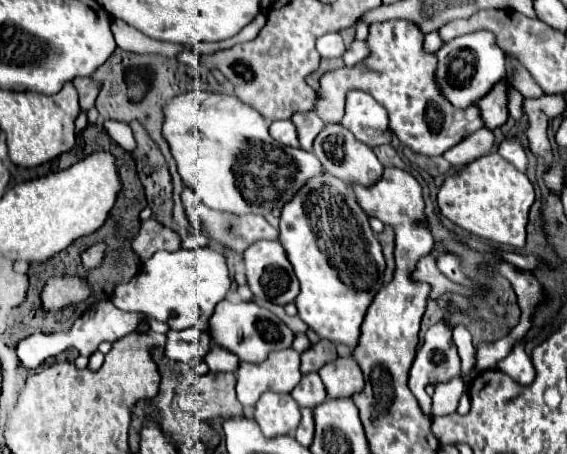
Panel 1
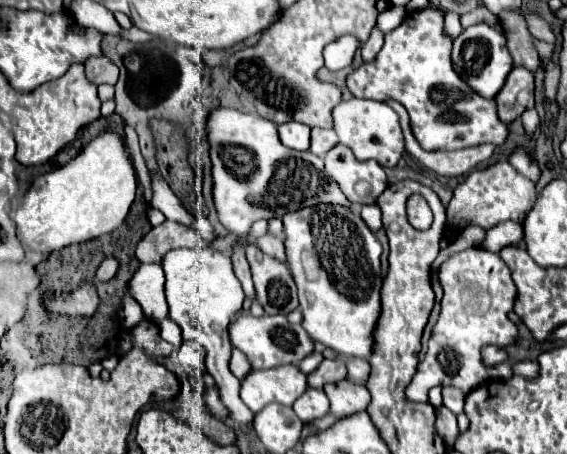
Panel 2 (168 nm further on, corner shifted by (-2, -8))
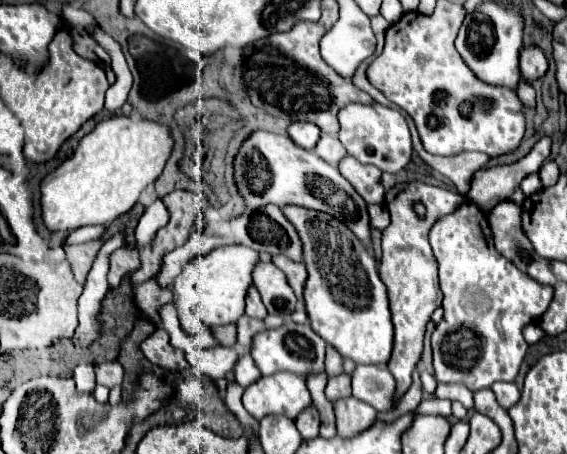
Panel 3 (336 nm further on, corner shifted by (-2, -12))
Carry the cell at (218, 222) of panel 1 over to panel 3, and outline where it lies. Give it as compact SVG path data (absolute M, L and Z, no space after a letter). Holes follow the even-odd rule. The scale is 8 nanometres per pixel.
M272 256L272 262L286 274L288 284L296 292L298 302L302 302L302 288L304 288L304 280L306 280L306 268L304 268L304 264L302 262L294 262L288 256Z

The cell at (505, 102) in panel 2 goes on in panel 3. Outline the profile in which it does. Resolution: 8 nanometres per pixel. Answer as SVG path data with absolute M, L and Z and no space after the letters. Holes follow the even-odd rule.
M530 46L520 52L520 74L524 80L534 82L542 78L546 70L548 70L548 62L538 46Z

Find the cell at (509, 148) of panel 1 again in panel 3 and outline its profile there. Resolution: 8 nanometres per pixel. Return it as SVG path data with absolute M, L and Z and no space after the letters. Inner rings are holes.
M520 80L520 82L518 82L518 96L520 96L520 100L522 100L522 104L524 104L526 108L536 108L536 100L534 100L534 88L532 88L532 84Z

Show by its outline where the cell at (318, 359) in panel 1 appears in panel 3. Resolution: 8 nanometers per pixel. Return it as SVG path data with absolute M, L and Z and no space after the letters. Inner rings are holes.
M344 372L338 374L338 376L330 376L324 392L326 392L326 398L330 402L344 398L344 396L350 396L350 376L344 374Z

